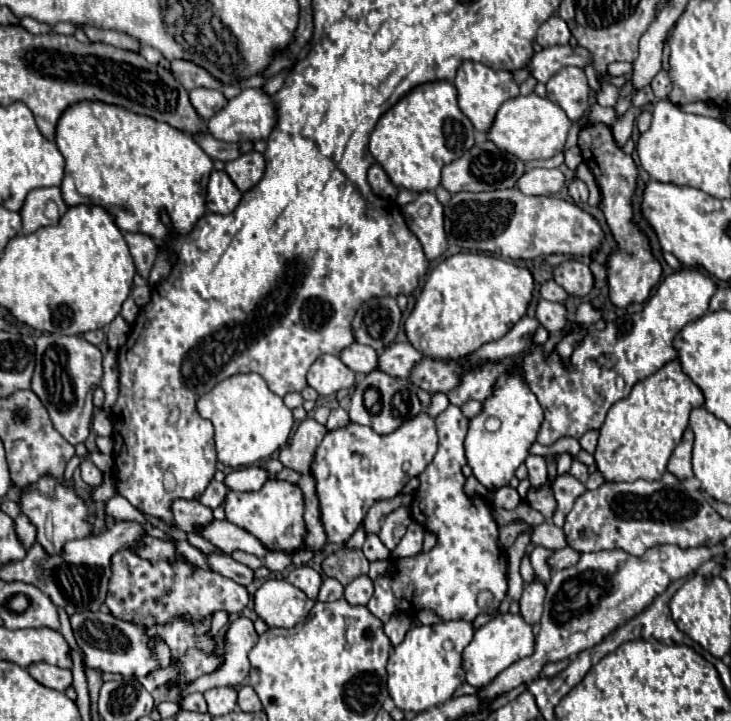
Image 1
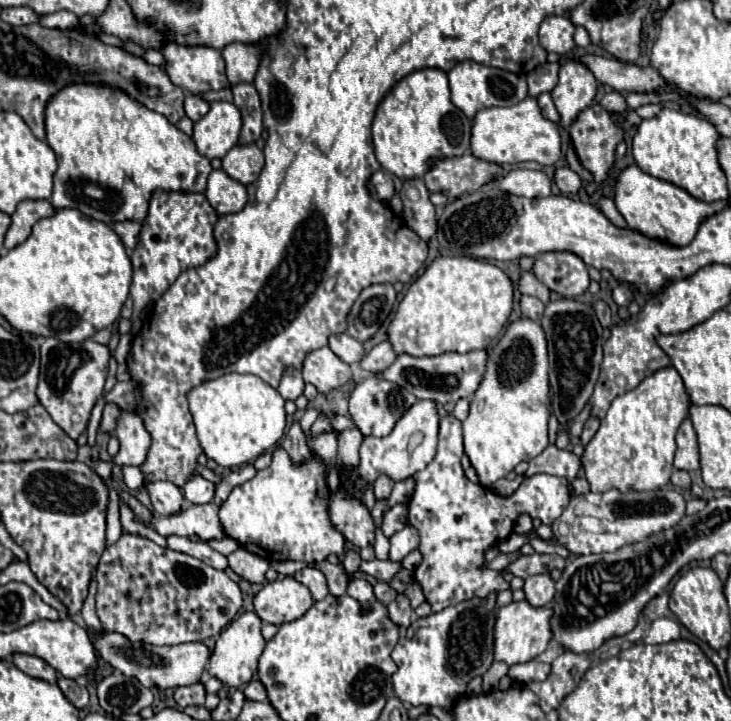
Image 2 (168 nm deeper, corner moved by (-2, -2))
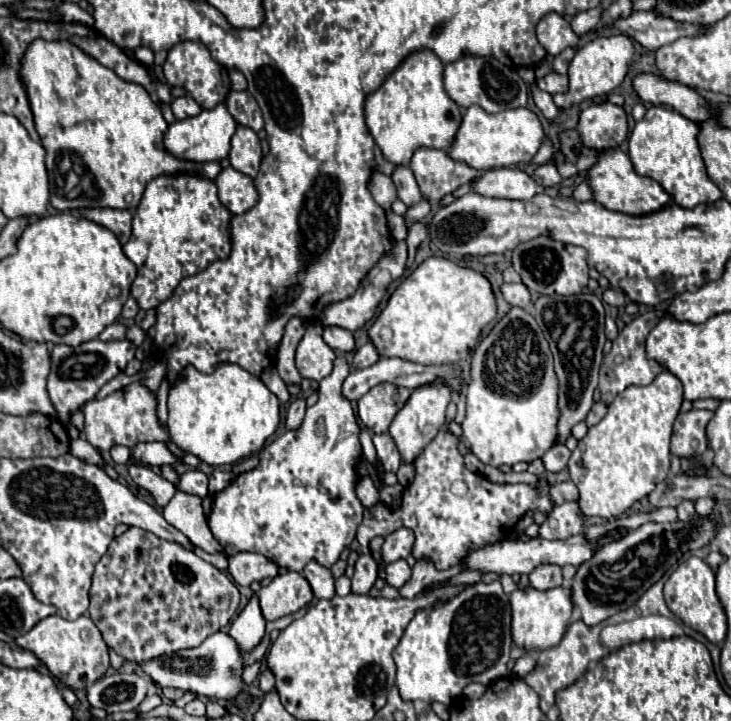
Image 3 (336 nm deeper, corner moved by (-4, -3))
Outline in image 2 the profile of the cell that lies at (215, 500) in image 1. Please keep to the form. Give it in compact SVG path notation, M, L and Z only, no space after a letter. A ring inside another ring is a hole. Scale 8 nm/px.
M195 475L187 481L187 485L183 487L183 495L189 503L211 503L213 501L213 493L215 493L215 483Z

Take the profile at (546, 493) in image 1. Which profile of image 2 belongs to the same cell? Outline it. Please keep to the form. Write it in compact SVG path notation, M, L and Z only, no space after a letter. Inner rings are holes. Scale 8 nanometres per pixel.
M447 415L439 423L439 445L433 461L419 473L415 473L415 491L407 503L409 509L409 525L419 531L421 543L419 551L423 555L421 565L415 569L415 581L423 587L423 593L427 597L427 603L433 611L441 611L449 605L461 603L471 597L487 597L491 591L499 593L503 589L509 589L509 583L501 577L499 571L483 569L485 563L483 553L491 545L499 545L513 533L513 523L519 515L529 513L533 519L539 519L543 525L551 525L569 505L569 481L565 477L555 477L547 473L537 473L527 477L515 493L507 497L497 497L491 489L481 487L477 483L471 483L463 469L461 469L461 455L463 455L463 435L461 435L461 421L453 415Z

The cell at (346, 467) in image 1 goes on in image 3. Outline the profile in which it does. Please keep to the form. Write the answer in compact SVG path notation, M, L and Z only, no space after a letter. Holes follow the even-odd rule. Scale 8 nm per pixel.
M425 386L425 390L413 390L409 402L397 412L397 418L393 418L389 426L389 434L405 464L411 464L421 454L421 450L437 436L437 432L445 424L445 410L449 400L451 394L447 386Z

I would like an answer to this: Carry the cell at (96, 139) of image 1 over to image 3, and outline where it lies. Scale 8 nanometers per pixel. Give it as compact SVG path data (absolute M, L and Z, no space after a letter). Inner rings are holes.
M33 42L25 52L21 78L25 78L25 86L29 90L35 128L41 136L41 144L47 150L45 162L51 186L51 206L59 212L79 212L87 208L115 208L133 212L133 208L137 208L141 202L147 182L157 176L197 174L203 178L216 178L219 170L222 170L219 162L199 164L191 160L179 160L169 154L163 146L163 136L169 124L147 90L139 84L121 80L113 70L85 56L69 42Z

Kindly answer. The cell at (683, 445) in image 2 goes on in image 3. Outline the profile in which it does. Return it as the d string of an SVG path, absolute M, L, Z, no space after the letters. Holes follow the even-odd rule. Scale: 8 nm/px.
M689 410L679 412L673 424L671 436L671 454L677 458L695 460L707 450L707 436L705 426L711 420L713 412L709 410Z

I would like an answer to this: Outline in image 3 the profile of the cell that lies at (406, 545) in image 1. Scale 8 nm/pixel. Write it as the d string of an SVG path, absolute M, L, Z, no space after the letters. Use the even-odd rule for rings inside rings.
M401 528L401 530L395 530L393 534L389 534L385 538L385 544L381 550L385 564L407 558L413 550L413 544L415 544L415 534L409 528Z

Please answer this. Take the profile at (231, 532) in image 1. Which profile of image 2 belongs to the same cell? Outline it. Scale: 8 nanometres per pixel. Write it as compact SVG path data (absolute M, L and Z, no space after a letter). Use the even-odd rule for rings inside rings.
M215 503L187 505L179 515L153 517L147 525L163 537L167 537L167 535L183 535L183 537L199 535L203 541L225 537Z

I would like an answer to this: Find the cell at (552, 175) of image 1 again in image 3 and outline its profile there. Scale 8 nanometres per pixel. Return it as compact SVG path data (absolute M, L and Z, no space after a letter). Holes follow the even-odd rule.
M495 168L487 170L475 184L475 192L481 196L491 196L491 198L511 198L511 200L531 200L535 194L549 194L555 196L555 188L541 186L539 182L533 180L527 172L519 168Z

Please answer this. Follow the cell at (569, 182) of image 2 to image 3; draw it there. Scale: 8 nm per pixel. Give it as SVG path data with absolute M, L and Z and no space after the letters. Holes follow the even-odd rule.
M543 164L535 170L533 178L537 178L537 182L541 182L543 186L559 186L563 182L559 170L555 168L555 164Z

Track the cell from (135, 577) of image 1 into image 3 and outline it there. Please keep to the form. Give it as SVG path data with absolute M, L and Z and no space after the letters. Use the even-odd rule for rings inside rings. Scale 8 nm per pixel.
M129 528L125 534L113 538L107 552L97 562L89 600L89 616L107 646L131 662L145 662L175 650L195 648L207 636L229 626L239 608L239 590L225 572L201 560L191 550L185 550L175 542L165 542L147 530Z

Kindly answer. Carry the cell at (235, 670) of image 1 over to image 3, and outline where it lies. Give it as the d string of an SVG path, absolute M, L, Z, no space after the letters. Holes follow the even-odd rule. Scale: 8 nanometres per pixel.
M253 596L249 600L249 604L239 612L239 616L231 622L229 628L229 636L237 642L239 650L243 654L251 652L255 646L259 646L259 642L265 636L265 618L261 614L259 608L259 600L257 596Z

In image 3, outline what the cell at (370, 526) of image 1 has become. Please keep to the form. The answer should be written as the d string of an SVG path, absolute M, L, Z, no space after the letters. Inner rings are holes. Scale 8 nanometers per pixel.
M389 434L373 436L373 444L377 448L377 456L381 460L381 466L385 472L397 472L401 466L401 456L397 454L397 448L393 446L393 440Z

